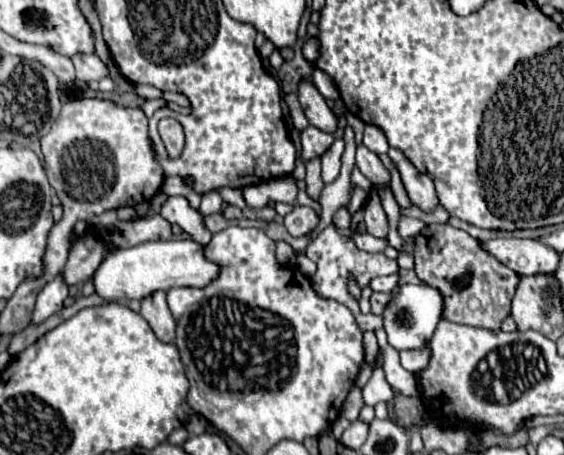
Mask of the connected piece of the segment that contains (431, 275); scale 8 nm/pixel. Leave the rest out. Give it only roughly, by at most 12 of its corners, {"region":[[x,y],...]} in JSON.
{"region":[[426,224],[416,276],[446,320],[500,330],[520,276],[468,232]]}

